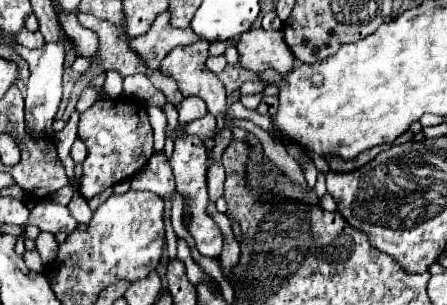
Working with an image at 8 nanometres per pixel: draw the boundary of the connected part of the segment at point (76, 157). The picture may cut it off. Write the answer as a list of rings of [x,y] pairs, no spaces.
[[[76,138],[74,146],[70,150],[70,156],[72,156],[74,164],[82,164],[84,162],[84,158],[86,158],[86,146],[84,146],[84,142],[80,138]]]

